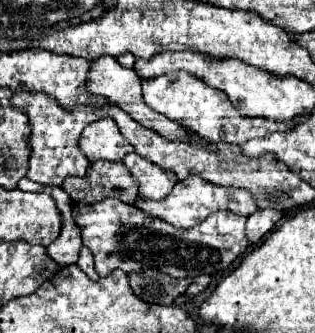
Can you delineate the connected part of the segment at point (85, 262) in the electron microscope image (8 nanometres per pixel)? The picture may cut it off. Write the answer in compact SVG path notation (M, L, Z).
M81 248L81 254L79 254L79 260L77 260L77 266L91 278L91 280L97 280L99 276L97 276L97 272L95 272L95 268L93 268L93 254L89 252L89 248Z

